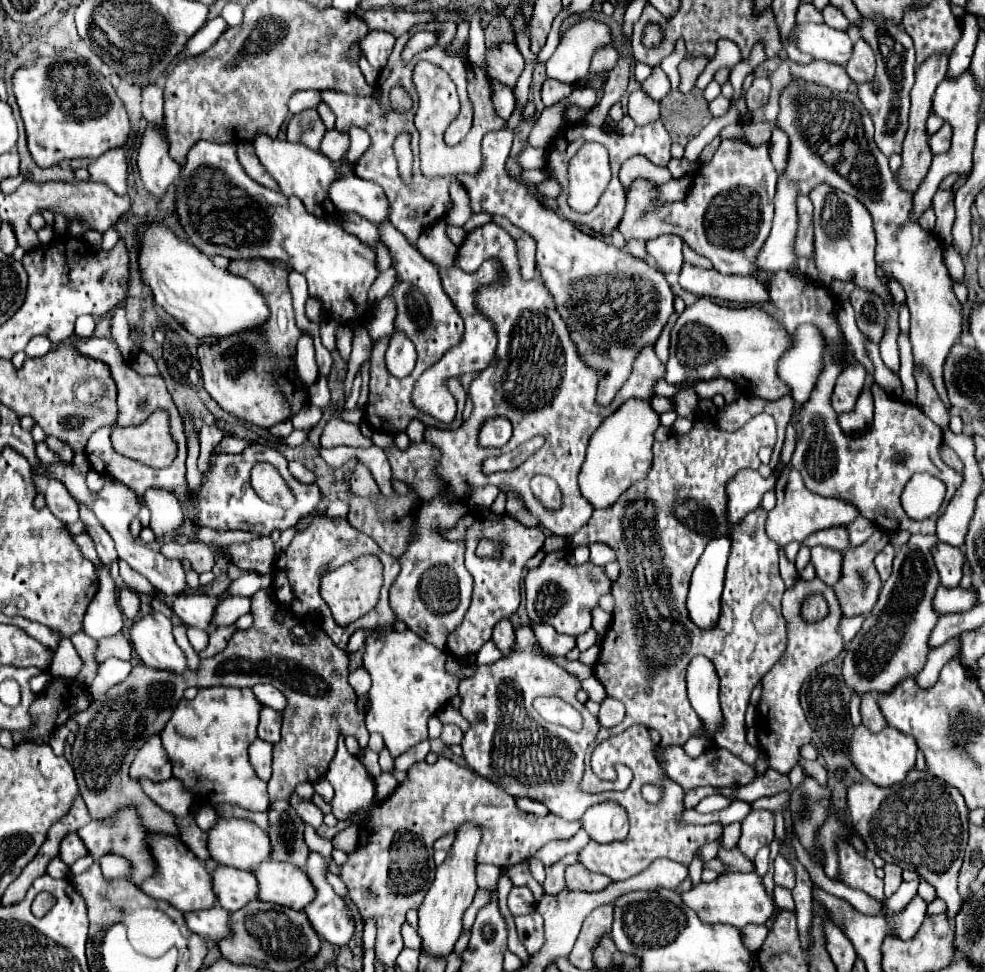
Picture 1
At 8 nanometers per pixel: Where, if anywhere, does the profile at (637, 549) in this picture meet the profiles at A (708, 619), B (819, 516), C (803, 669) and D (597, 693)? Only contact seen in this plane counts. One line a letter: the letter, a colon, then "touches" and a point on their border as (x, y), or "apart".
A: touches (722, 586)
B: touches (767, 534)
C: touches (786, 637)
D: touches (601, 684)

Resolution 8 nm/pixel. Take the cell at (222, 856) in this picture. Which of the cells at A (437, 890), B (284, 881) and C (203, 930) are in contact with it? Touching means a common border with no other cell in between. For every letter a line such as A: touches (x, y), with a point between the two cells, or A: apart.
A: apart
B: touches (261, 862)
C: apart

